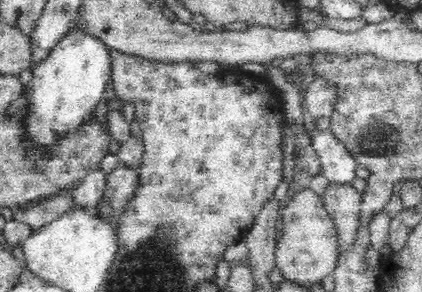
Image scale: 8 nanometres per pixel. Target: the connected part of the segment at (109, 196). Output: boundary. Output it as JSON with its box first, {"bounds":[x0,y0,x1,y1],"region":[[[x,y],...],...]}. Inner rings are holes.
{"bounds":[103,161,138,218],"region":[[[119,161],[117,166],[108,172],[107,188],[103,199],[113,210],[110,212],[118,218],[124,202],[135,192],[138,185],[138,168],[127,165],[125,161]]]}

